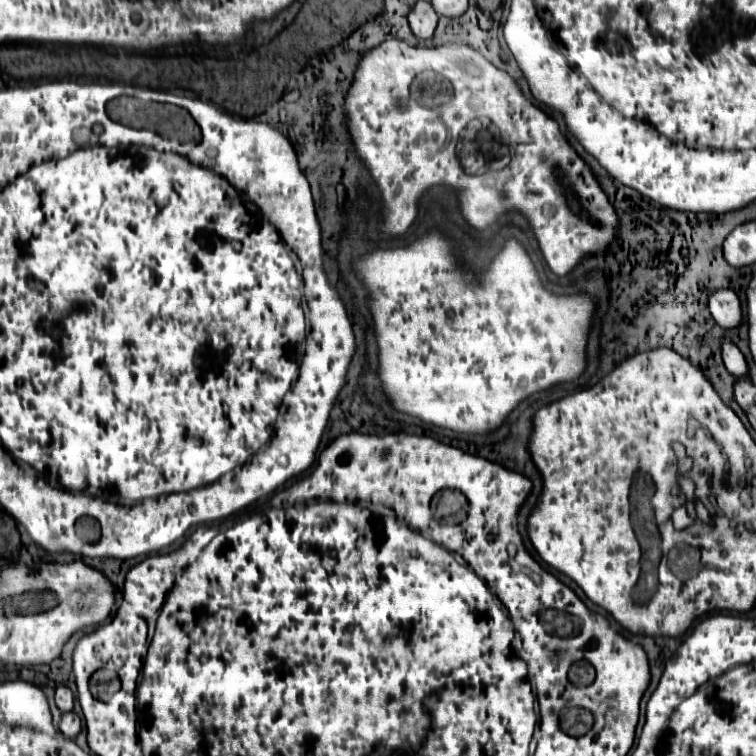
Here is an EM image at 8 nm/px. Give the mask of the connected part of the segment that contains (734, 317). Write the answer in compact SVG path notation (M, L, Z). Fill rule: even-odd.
M728 287L716 289L710 295L708 307L710 307L710 313L712 313L714 321L722 329L732 329L732 327L740 325L740 319L742 319L740 299L738 299L738 295L732 289L728 289Z

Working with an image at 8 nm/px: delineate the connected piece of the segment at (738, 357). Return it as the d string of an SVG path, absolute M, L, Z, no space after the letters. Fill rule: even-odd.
M728 337L722 339L722 359L724 359L726 369L728 369L734 377L748 375L748 365L746 365L744 355L740 353L740 349L738 349Z

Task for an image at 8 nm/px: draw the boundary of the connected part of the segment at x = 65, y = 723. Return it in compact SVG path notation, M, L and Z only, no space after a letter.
M68 711L68 713L62 713L62 721L60 721L60 731L66 735L66 737L76 737L78 731L80 731L82 723L80 723L80 717L74 713L74 711Z

